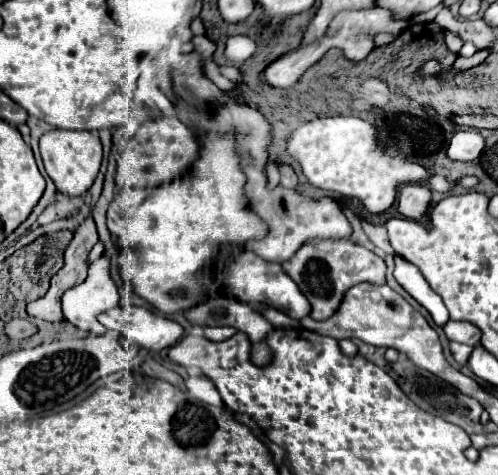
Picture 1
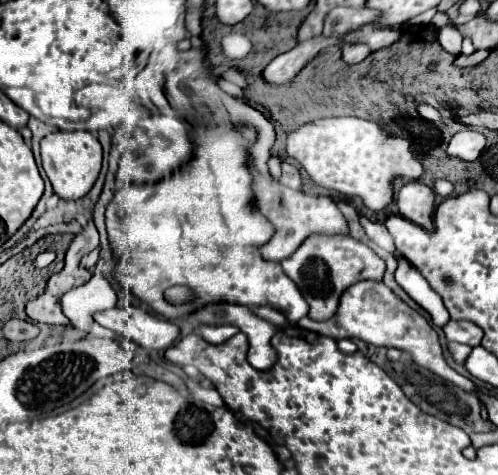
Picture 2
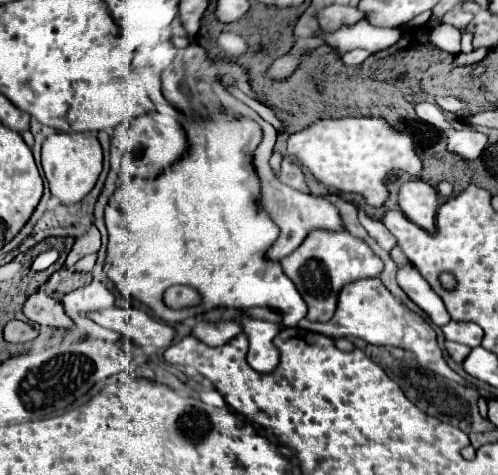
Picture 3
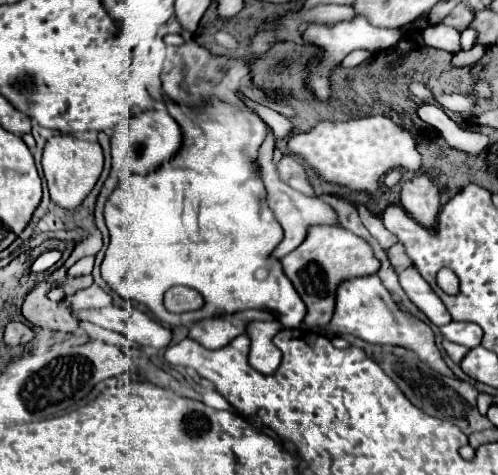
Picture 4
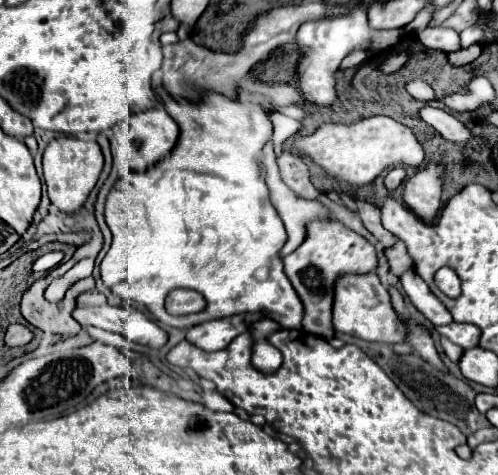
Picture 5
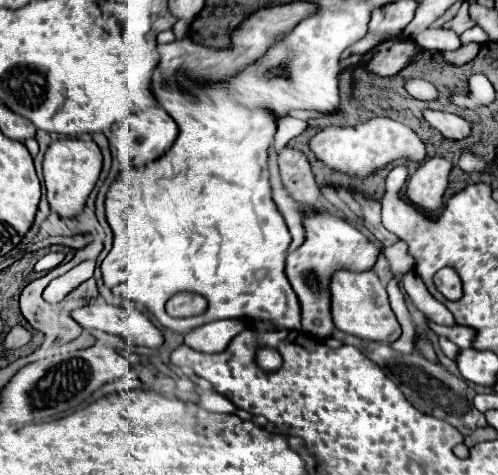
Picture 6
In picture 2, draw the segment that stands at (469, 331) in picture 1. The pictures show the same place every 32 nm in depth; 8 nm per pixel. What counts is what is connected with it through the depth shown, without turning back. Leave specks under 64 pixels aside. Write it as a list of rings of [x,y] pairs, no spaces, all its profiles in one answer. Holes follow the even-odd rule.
[[[448,322],[444,326],[444,334],[448,341],[460,342],[472,348],[482,340],[482,330],[472,322]]]

